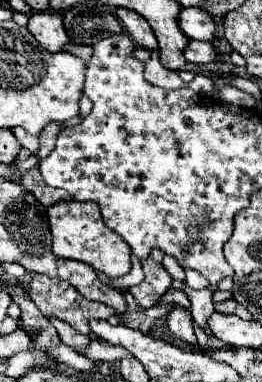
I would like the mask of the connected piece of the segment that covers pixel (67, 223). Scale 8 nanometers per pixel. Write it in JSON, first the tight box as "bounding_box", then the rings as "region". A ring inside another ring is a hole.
{"bounding_box":[47,201,131,279],"region":[[[59,201],[47,209],[47,217],[49,217],[51,235],[53,235],[53,253],[57,257],[87,263],[89,267],[109,275],[111,279],[127,275],[127,271],[131,269],[131,247],[121,239],[121,235],[105,227],[97,203]]]}

